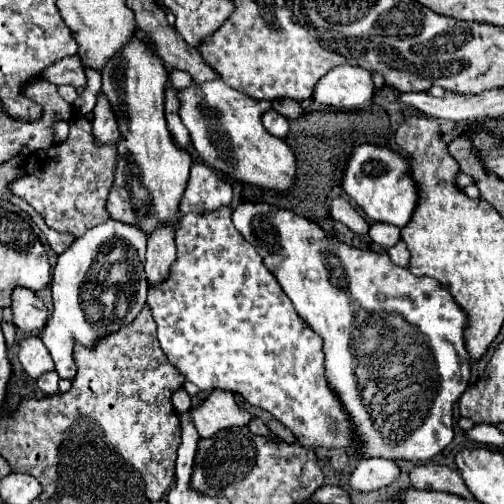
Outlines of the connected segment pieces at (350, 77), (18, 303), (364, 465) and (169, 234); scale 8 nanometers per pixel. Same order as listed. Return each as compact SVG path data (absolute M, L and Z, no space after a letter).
M352 66L332 68L332 72L328 72L316 82L312 94L314 102L336 108L360 108L368 104L372 98L372 74Z
M16 288L16 292L12 294L12 314L16 328L24 332L38 332L48 320L46 304L26 288Z
M368 458L358 460L350 474L350 486L358 492L374 492L392 484L400 474L400 468L392 460Z
M162 228L160 232L152 232L152 236L148 236L148 252L144 268L148 286L156 286L168 278L174 258L176 258L174 228Z

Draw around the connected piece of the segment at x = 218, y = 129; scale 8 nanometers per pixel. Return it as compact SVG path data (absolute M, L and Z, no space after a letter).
M224 80L180 90L180 100L180 118L190 130L192 146L210 168L220 170L228 180L260 186L278 194L292 188L296 180L296 156L284 140L268 134L262 126L262 114L272 108L268 100L254 100L230 88Z

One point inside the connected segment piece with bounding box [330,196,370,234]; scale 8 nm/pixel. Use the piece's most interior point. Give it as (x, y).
(341, 210)

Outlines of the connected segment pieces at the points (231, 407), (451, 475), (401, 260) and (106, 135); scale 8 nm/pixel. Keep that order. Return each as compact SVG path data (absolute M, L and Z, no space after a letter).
M228 390L210 392L196 408L190 410L190 416L202 438L210 438L218 430L246 426L250 422L250 414L236 404L234 394Z
M432 462L418 464L410 470L410 482L416 490L444 490L450 494L472 498L462 476L448 466L440 466L440 464L432 464Z
M400 240L396 246L392 246L392 248L388 250L388 256L392 258L394 264L406 268L406 266L408 266L408 248L406 248L404 240Z
M100 92L98 94L98 104L104 104L104 102L106 102L106 108L94 108L92 110L92 114L94 114L94 136L102 144L104 142L118 142L120 140L120 130L118 130L114 110L110 106L108 96L104 92Z

